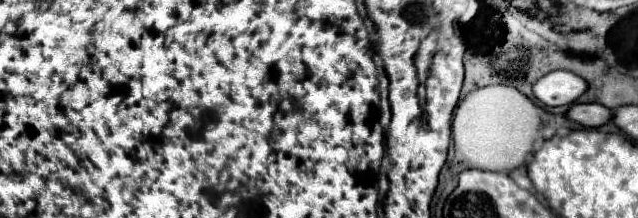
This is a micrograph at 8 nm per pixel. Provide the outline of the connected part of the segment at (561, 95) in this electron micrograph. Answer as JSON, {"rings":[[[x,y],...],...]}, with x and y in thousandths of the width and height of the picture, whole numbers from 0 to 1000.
{"rings":[[[865,326],[837,381],[837,436],[850,482],[893,482],[912,427],[918,427],[922,381],[897,326]]]}

